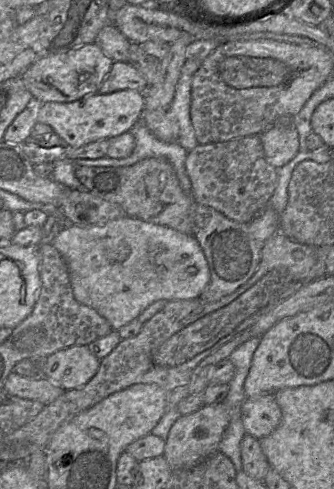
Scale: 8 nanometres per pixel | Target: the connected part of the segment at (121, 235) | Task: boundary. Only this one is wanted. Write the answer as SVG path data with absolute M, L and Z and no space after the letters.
M123 216L103 225L68 224L52 239L51 245L65 260L76 301L96 310L113 330L128 324L157 300L198 298L210 280L208 263L199 242L193 235L141 219Z

